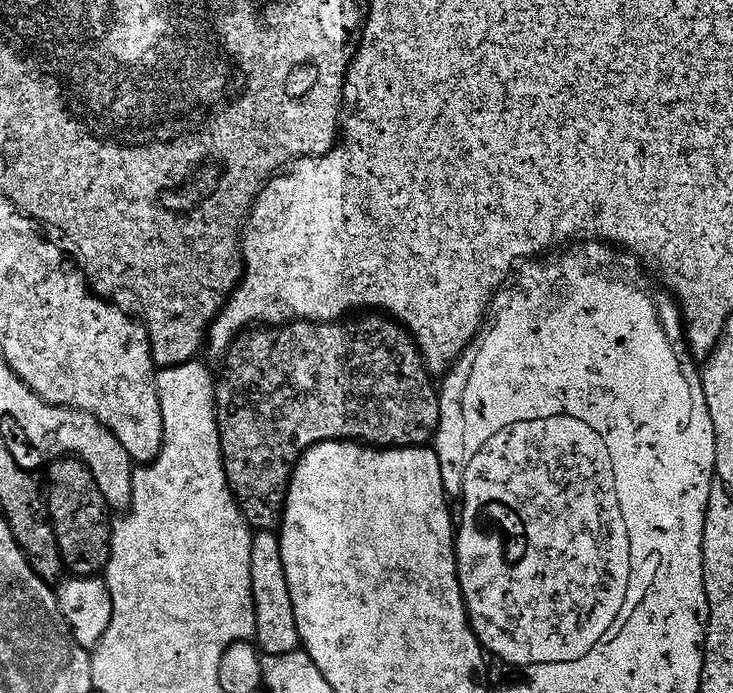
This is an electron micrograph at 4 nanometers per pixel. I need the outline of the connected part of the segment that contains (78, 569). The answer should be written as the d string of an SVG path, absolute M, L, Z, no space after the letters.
M58 456L51 461L46 480L48 518L58 542L63 567L73 576L103 573L112 541L110 507L98 490L94 475L77 456Z

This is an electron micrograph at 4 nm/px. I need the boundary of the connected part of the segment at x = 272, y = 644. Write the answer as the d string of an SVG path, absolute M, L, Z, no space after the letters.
M256 530L250 546L250 582L256 615L254 644L263 655L286 654L300 648L298 622L294 622L294 606L290 602L288 579L280 557L280 537L272 530Z

